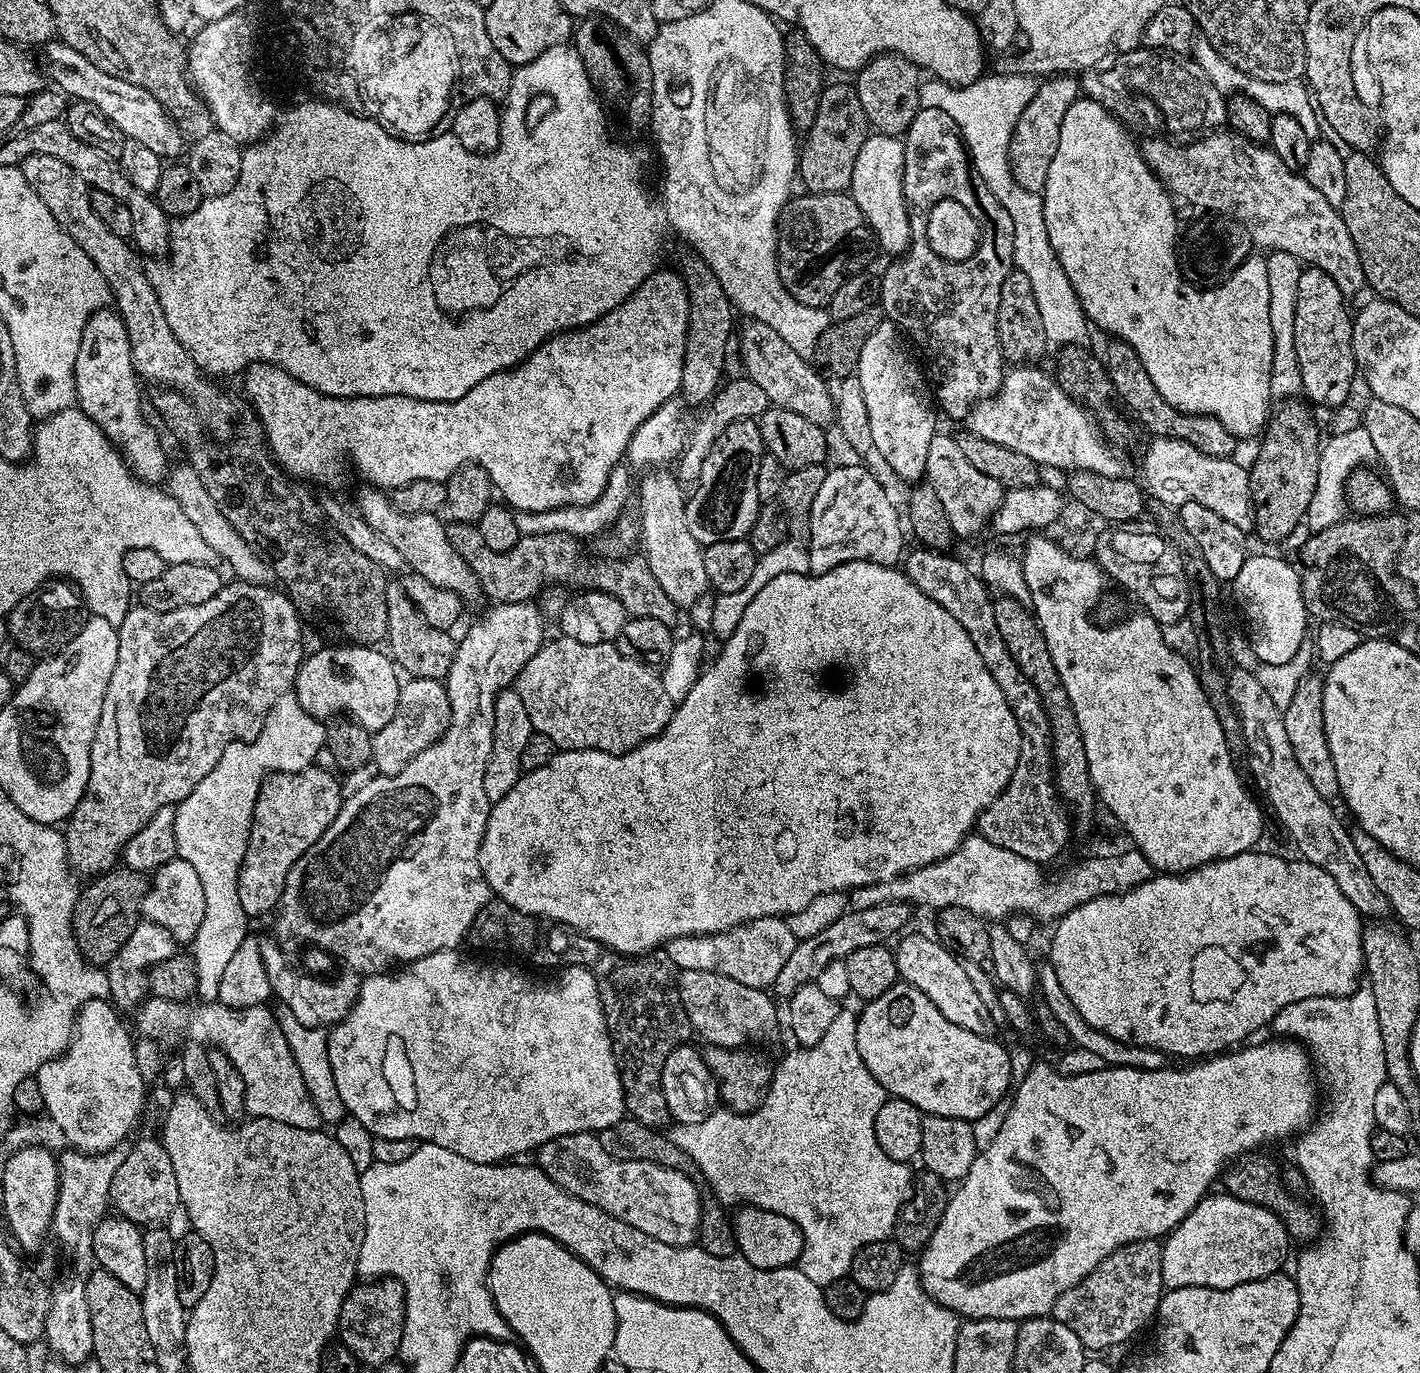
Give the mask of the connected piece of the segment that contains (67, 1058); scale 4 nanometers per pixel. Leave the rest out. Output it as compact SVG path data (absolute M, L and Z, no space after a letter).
M107 999L86 1002L73 1023L68 1049L43 1064L35 1075L38 1090L42 1090L46 1116L62 1126L67 1143L77 1152L95 1154L121 1147L125 1143L124 1139L131 1134L136 1119L144 1112L146 1077L138 1070L134 1036L128 1033L119 1015L121 1013Z

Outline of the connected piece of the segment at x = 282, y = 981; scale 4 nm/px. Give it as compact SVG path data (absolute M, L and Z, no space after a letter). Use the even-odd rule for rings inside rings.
M265 939L262 947L264 964L271 970L272 986L279 1003L289 1008L300 1024L306 1027L323 1029L344 1020L359 992L359 973L355 969L344 968L338 976L326 980L298 972L294 967L284 964L284 952L279 948L281 945L275 939L272 940Z

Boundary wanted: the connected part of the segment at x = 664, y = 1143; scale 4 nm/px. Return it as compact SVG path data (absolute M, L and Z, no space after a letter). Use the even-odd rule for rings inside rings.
M631 1118L614 1122L614 1126L606 1126L606 1130L602 1130L598 1135L602 1142L602 1150L606 1150L606 1154L610 1154L614 1158L654 1162L658 1166L666 1166L670 1170L689 1176L698 1190L698 1198L700 1199L699 1247L703 1248L706 1254L714 1254L718 1258L737 1255L738 1249L730 1212L720 1205L721 1193L712 1188L710 1182L706 1182L706 1178L700 1173L698 1166L694 1166L694 1158L690 1158L690 1154L686 1154L686 1150L682 1150L674 1142L670 1142L668 1135L661 1129L651 1128Z

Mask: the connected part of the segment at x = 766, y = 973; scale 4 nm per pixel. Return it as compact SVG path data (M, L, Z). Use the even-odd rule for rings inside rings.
M767 916L753 920L751 924L740 924L725 932L715 932L709 936L683 936L668 941L666 951L670 962L680 972L686 970L710 970L714 974L726 974L742 986L771 989L775 985L782 966L798 939L790 932L787 919L778 916Z

